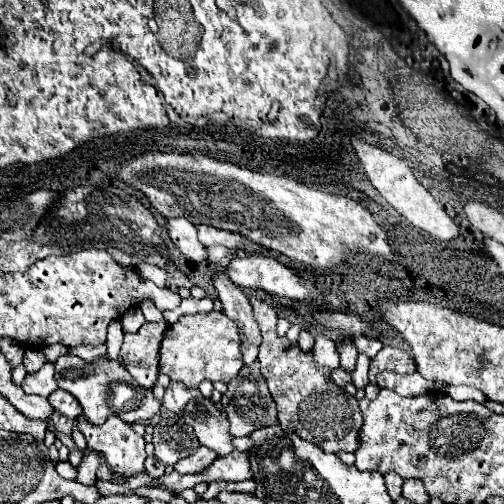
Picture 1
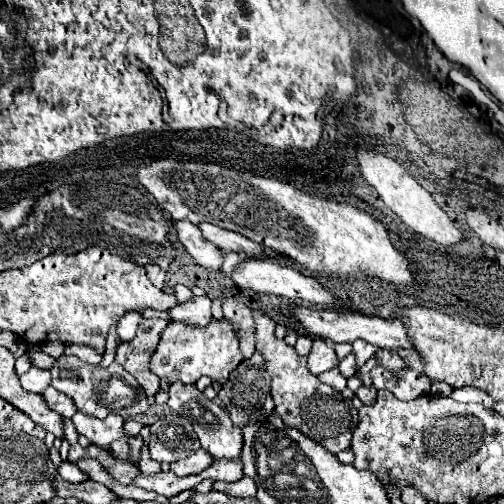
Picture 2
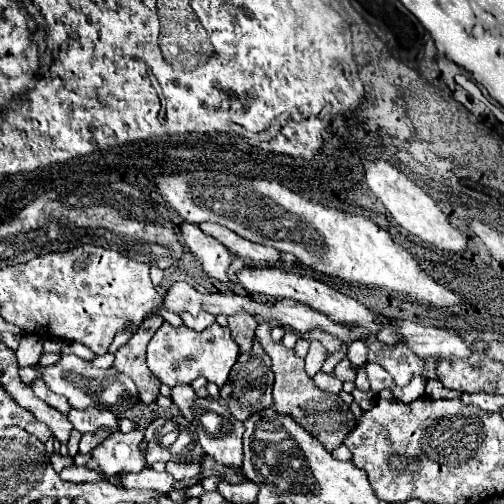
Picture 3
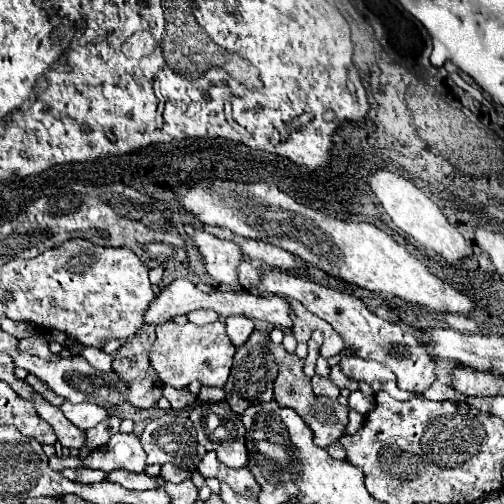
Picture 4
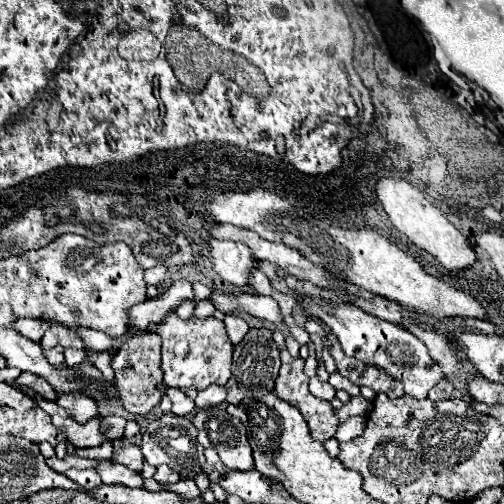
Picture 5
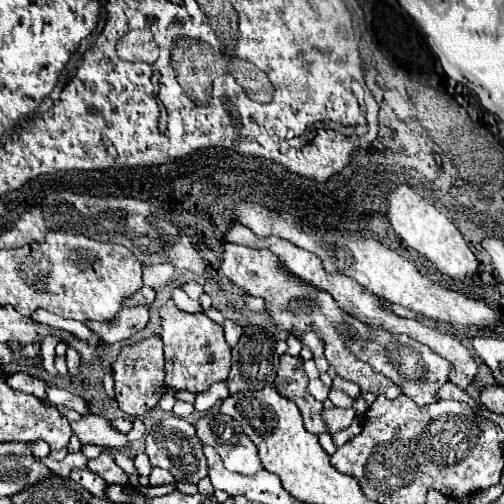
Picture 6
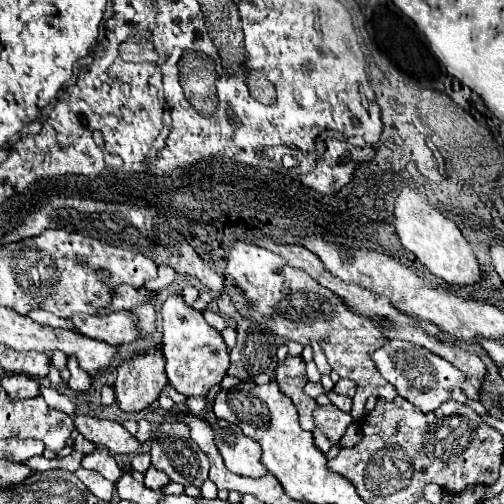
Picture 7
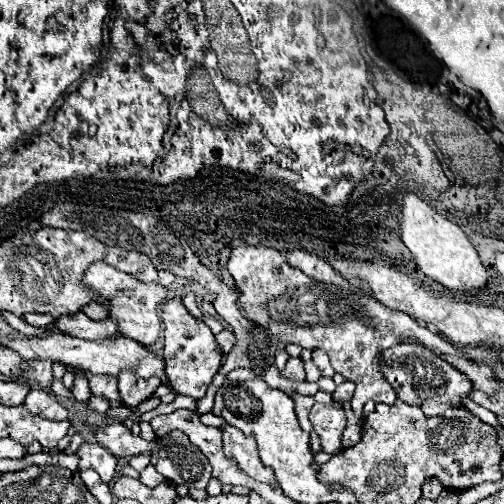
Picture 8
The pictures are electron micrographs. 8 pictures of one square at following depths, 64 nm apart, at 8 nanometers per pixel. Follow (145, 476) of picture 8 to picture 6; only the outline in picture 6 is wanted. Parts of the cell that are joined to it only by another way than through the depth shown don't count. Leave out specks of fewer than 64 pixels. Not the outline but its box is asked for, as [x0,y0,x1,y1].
[150,468,176,486]

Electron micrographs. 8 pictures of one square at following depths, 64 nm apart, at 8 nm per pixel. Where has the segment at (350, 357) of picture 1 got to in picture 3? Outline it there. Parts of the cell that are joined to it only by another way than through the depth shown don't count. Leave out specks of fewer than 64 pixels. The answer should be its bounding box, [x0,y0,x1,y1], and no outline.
[334,358,356,382]

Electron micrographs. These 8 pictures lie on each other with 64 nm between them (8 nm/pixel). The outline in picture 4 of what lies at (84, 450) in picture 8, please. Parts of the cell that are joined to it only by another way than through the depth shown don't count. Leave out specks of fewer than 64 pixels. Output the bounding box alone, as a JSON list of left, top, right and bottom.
[106,470,164,490]

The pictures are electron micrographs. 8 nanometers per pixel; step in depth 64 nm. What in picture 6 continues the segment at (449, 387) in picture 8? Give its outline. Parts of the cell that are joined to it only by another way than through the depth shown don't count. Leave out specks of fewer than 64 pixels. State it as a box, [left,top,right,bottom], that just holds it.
[336,322,450,406]

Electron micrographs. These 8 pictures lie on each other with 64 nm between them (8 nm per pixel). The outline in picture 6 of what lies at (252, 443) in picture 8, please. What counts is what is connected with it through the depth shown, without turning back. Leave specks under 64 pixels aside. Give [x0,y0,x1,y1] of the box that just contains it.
[196,412,258,474]

